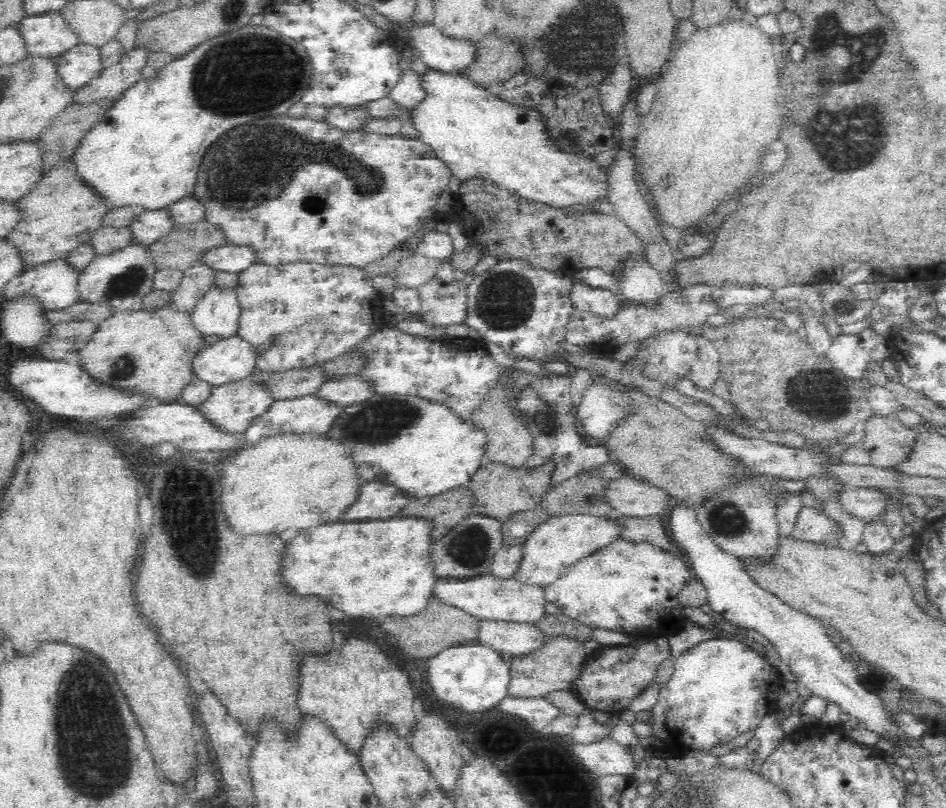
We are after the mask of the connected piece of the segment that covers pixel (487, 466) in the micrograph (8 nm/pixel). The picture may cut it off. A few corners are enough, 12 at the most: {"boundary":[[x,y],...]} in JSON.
{"boundary":[[485,459],[467,484],[474,512],[503,523],[539,510],[555,461],[512,469]]}

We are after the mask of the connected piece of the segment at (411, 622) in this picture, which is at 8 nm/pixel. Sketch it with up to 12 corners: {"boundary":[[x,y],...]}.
{"boundary":[[433,596],[380,628],[418,666],[477,642],[480,619]]}

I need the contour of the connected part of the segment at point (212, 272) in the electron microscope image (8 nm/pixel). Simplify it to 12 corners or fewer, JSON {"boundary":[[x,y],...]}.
{"boundary":[[204,262],[185,270],[170,303],[193,310],[218,270]]}

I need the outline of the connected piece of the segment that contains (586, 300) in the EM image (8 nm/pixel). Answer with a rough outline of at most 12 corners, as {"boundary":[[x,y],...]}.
{"boundary":[[574,277],[576,309],[612,318],[622,308],[619,295],[590,287]]}

